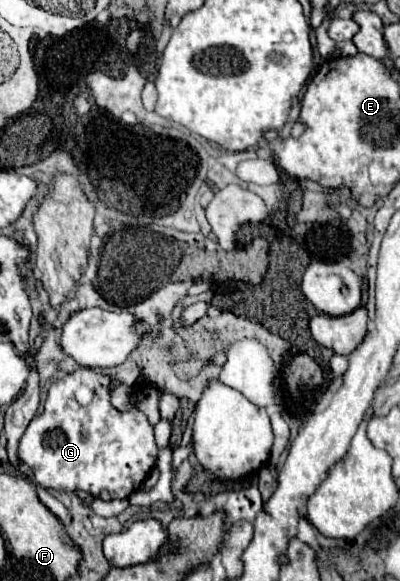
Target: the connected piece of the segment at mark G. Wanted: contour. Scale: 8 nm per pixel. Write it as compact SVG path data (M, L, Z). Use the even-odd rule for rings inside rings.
M85 367L51 383L45 411L35 415L19 441L19 459L29 463L41 487L59 491L83 489L103 501L127 499L141 489L153 471L159 451L153 425L139 409L117 411L109 401L111 383L109 375ZM77 397L89 397L89 403L83 405Z

